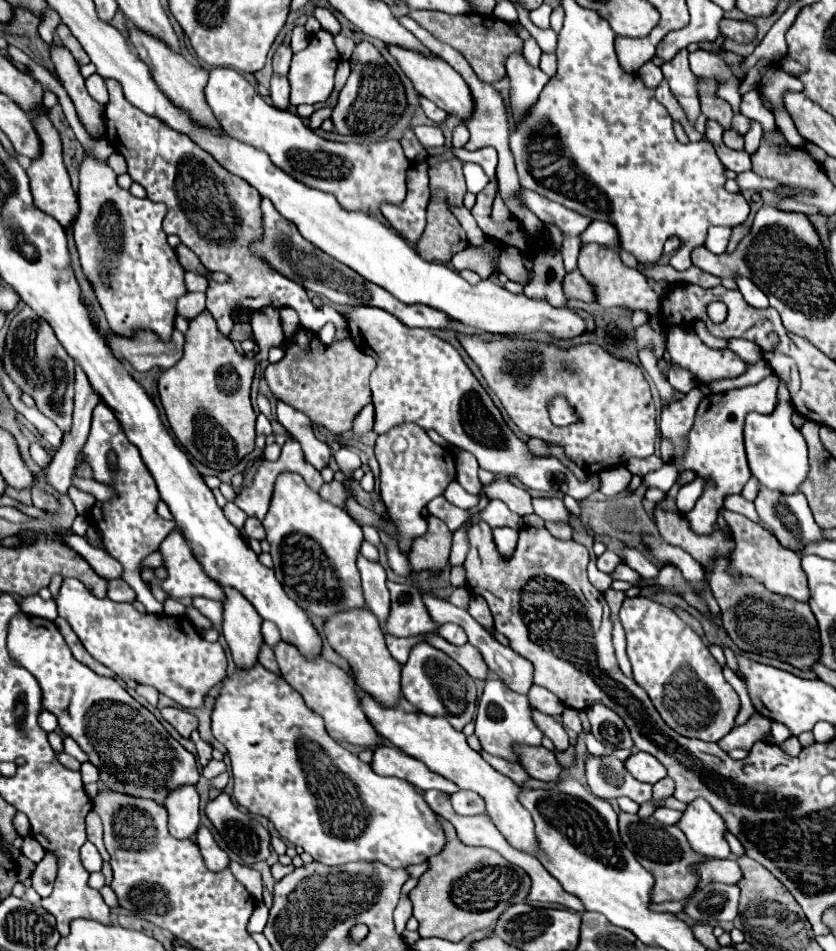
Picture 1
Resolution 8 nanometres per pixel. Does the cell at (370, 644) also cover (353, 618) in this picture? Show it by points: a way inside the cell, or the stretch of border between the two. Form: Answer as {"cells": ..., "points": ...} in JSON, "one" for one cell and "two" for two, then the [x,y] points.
{"cells":"one","points":[[357,633]]}

